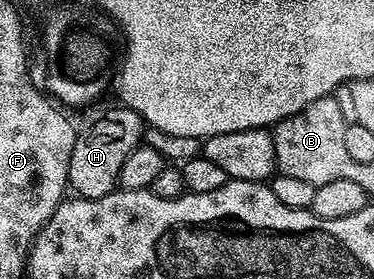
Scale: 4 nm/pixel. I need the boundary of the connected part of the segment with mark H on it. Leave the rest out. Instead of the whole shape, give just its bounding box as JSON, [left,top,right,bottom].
[68,107,146,198]

